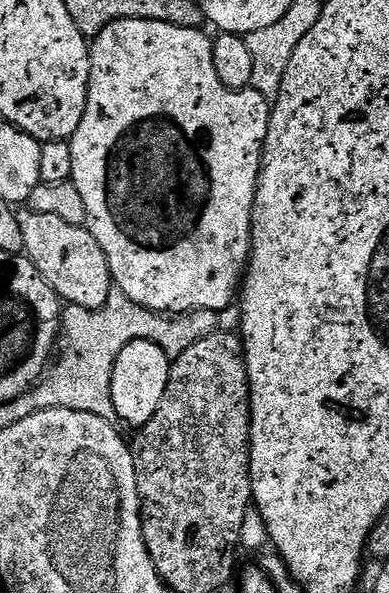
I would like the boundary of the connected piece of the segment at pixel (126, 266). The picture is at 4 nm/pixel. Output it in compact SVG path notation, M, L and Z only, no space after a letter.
M121 19L105 27L99 35L93 36L90 49L90 88L86 94L84 117L80 121L74 136L68 140L72 149L72 181L76 185L76 189L80 189L80 198L84 201L84 209L88 209L86 226L89 227L92 237L96 237L96 241L100 241L100 249L104 249L104 257L108 257L113 286L121 294L128 296L132 301L136 301L136 305L144 305L144 309L161 311L164 315L183 315L186 311L195 311L196 309L208 309L209 311L222 313L225 312L225 307L233 299L235 302L250 261L250 222L252 221L252 209L254 208L254 198L258 188L258 174L262 171L262 152L266 150L266 138L268 137L268 125L270 124L270 112L272 110L271 100L265 99L259 91L253 89L233 91L228 89L228 85L224 85L224 81L220 81L220 77L216 77L216 61L212 61L214 39L211 36L206 36L204 32L205 30L196 27L181 27L164 21Z

